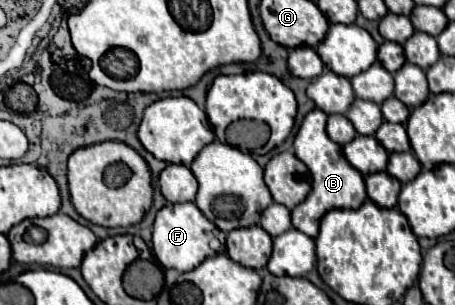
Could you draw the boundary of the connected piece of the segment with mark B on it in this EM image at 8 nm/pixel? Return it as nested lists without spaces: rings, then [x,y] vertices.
[[[314,108],[312,112],[306,114],[296,138],[294,138],[294,150],[296,156],[308,166],[312,174],[312,192],[308,198],[298,204],[292,210],[292,226],[310,238],[318,236],[320,228],[320,218],[332,210],[332,208],[360,208],[362,202],[366,200],[366,186],[364,186],[364,176],[348,164],[348,160],[342,156],[342,148],[332,142],[326,134],[326,114]]]

